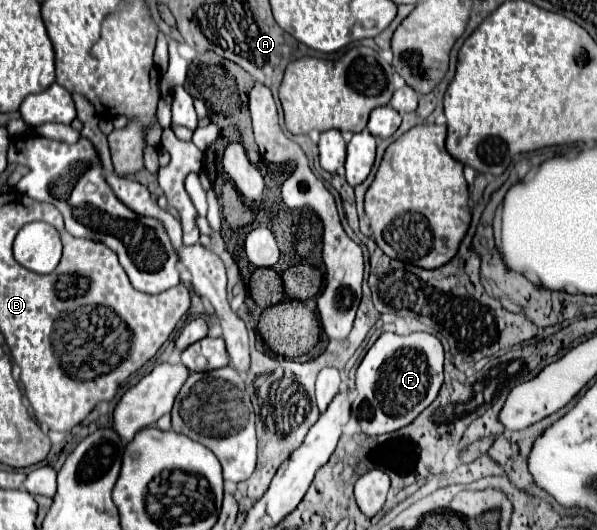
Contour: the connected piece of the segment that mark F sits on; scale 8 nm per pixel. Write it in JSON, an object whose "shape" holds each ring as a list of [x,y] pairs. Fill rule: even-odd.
{"shape":[[[382,333],[356,369],[352,415],[358,417],[362,433],[374,437],[412,423],[436,399],[444,379],[442,365],[444,347],[438,337],[430,333],[410,333],[406,337]]]}

